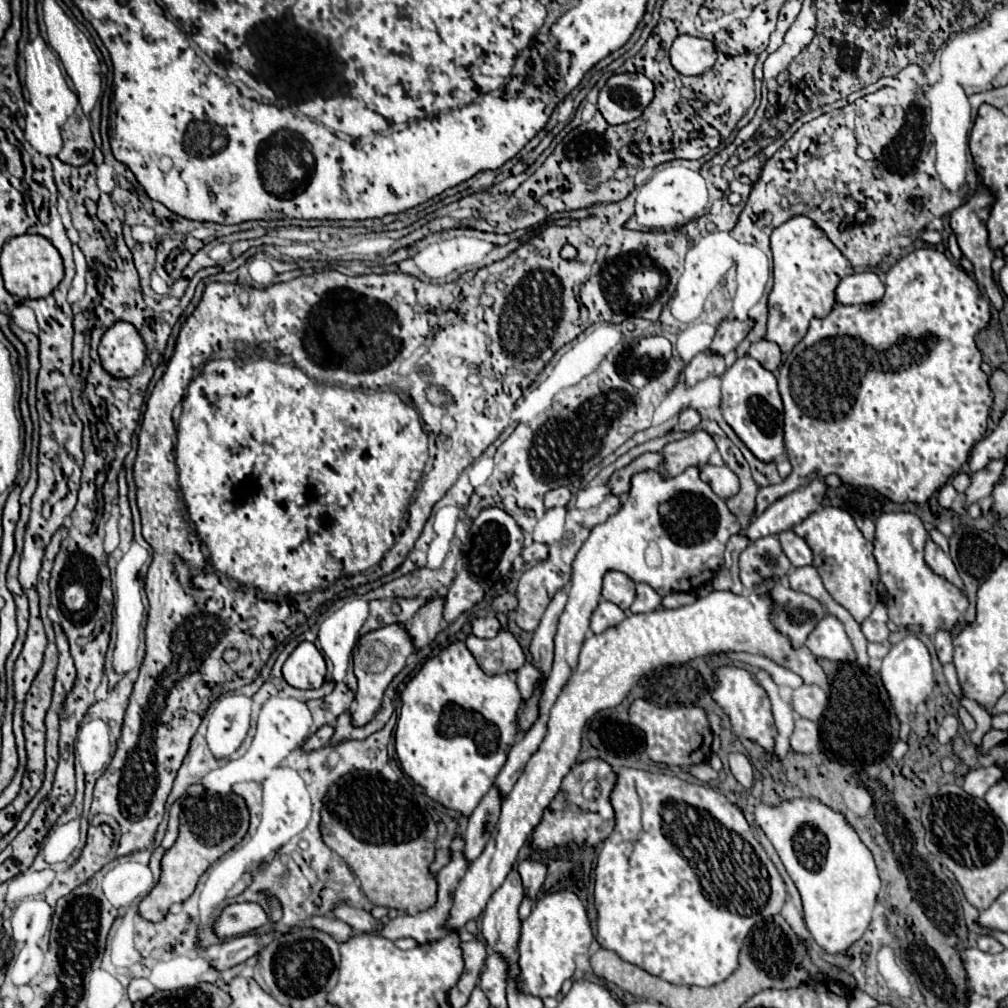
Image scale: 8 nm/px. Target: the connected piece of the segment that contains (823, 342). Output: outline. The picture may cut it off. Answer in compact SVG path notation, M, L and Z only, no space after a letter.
M922 247L910 253L910 257L900 259L896 265L890 267L886 273L886 295L876 305L842 305L836 303L832 311L818 319L814 317L810 321L806 337L786 355L782 369L778 371L778 389L784 401L784 443L788 451L788 459L792 463L792 473L788 479L784 479L780 485L762 487L756 495L756 509L750 519L760 515L768 505L772 505L776 499L796 491L800 485L808 483L814 477L826 477L830 473L836 473L842 477L844 483L854 487L872 487L890 501L904 503L924 503L930 499L930 495L946 485L946 481L960 471L960 467L968 461L968 455L972 447L984 437L986 425L988 425L988 413L990 413L990 387L988 377L980 369L982 357L974 343L974 337L980 329L984 329L990 323L990 301L984 297L978 283L960 267L956 267L944 253L940 253L936 247Z

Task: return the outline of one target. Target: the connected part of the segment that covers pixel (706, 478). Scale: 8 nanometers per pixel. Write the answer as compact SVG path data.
M710 463L702 465L700 467L700 479L704 483L708 483L714 489L714 493L722 499L728 499L728 497L736 495L736 489L740 489L738 477L726 465L720 465L720 467L710 465Z

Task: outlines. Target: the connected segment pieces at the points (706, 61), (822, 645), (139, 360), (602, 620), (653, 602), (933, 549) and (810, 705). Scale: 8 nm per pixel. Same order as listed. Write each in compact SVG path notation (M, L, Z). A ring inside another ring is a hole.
M680 35L670 49L672 65L682 75L702 75L716 63L716 47L712 41L692 35Z
M826 615L814 627L814 631L806 639L806 647L816 657L826 657L832 661L842 661L842 663L856 661L856 653L844 631L844 625L834 615Z
M116 323L112 325L98 347L102 367L116 379L132 377L146 359L146 347L134 325Z
M600 599L596 611L592 613L592 619L590 619L590 629L594 633L604 633L606 629L610 627L616 627L620 621L624 621L624 611L618 607L618 605L612 605L610 601L604 601Z
M646 583L636 585L636 599L630 607L632 613L652 613L662 605L662 597Z
M932 539L926 541L926 563L936 571L940 573L942 577L946 577L948 581L952 581L956 587L964 589L964 583L960 581L958 573L956 573L956 567L952 565L952 559L948 557L948 553L944 553Z
M802 685L794 691L794 711L810 721L818 721L828 703L828 695L818 685Z

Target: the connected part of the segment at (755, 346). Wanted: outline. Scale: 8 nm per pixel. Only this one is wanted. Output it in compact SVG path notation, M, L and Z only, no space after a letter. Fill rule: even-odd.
M766 339L752 343L750 349L748 349L748 355L752 359L756 359L768 371L776 371L780 367L780 363L782 363L780 347L776 343L772 343L772 341L766 341Z

